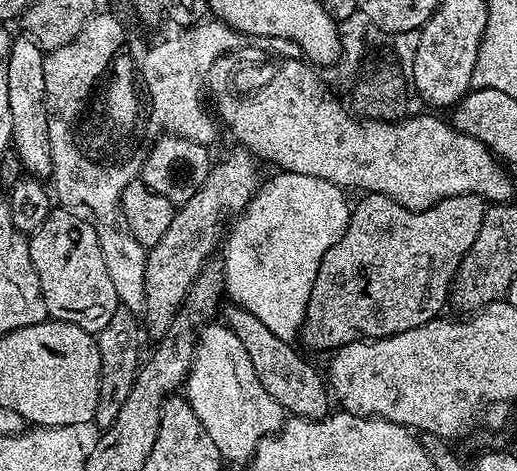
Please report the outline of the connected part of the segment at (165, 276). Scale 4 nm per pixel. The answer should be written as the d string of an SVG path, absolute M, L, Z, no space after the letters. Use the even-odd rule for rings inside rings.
M241 145L235 148L235 151L228 152L219 163L217 160L211 166L204 185L200 185L200 189L196 189L196 193L192 193L188 201L181 203L175 210L172 225L168 225L164 237L160 237L158 244L146 252L144 269L146 292L141 310L146 311L145 330L147 327L154 337L166 334L166 330L178 316L178 311L182 308L186 294L190 292L194 278L219 250L220 236L223 234L222 215L231 215L231 217L241 215L260 186L259 164L255 156ZM218 234L220 234L219 239Z

